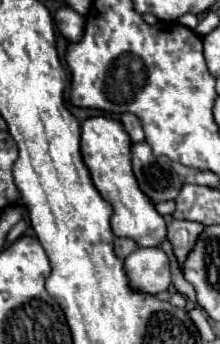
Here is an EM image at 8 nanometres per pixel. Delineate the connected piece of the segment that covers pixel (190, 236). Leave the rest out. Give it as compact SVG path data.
M174 219L168 225L168 241L174 247L174 255L178 259L178 267L184 267L186 257L194 249L194 243L198 241L198 235L204 231L202 223L190 223L188 219Z

